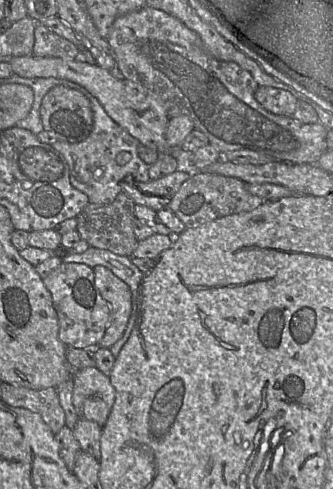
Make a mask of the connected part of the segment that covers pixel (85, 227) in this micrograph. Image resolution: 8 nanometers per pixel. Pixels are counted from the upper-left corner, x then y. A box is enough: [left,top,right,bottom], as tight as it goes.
[76,192,138,257]

